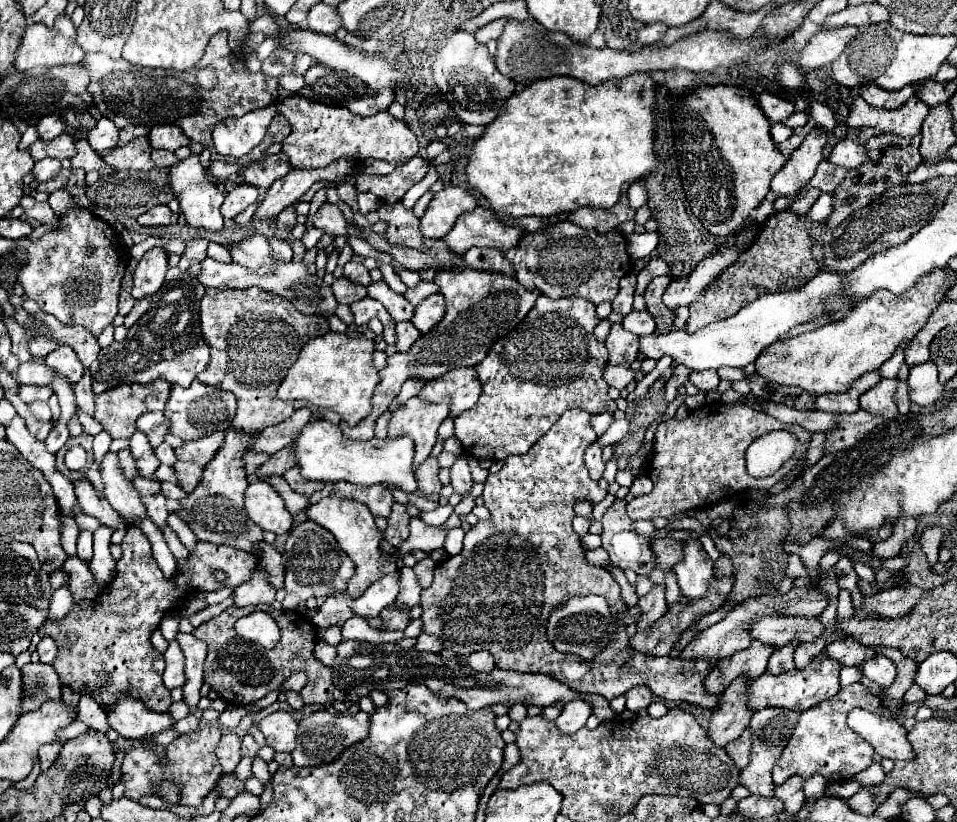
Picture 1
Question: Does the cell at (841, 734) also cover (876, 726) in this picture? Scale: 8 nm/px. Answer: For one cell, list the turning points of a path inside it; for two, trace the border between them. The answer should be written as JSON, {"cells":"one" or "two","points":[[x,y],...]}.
{"cells":"two","points":[[874,753],[873,746],[869,745],[863,737],[855,733],[847,725],[849,713],[853,709],[859,708],[876,713],[881,717],[892,718]]}

